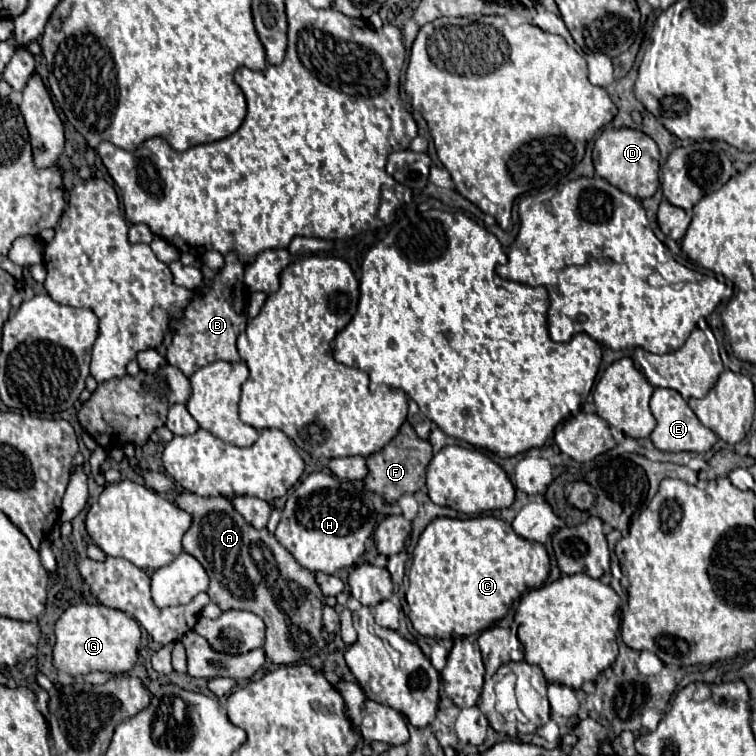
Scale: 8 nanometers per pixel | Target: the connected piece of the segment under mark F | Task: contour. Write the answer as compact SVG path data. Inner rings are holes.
M404 423L398 431L398 435L378 453L368 457L368 469L370 475L364 479L366 489L384 497L388 503L394 503L404 493L416 493L426 483L426 467L432 459L432 447L426 439L418 439L416 431L410 427L410 423Z

